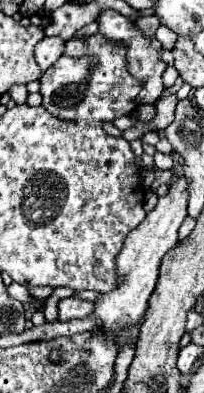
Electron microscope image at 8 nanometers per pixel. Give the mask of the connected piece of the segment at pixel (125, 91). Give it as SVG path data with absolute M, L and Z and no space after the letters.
M101 33L91 37L73 37L65 43L63 55L53 67L49 67L41 83L43 107L65 121L115 121L123 115L131 115L137 109L137 93L141 81L137 81L129 69L125 69L125 47L105 41Z

